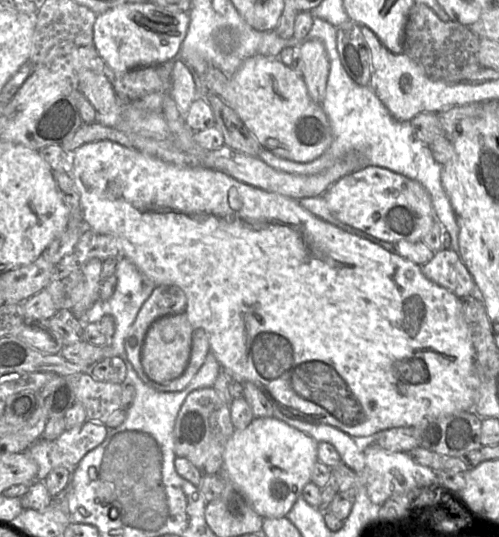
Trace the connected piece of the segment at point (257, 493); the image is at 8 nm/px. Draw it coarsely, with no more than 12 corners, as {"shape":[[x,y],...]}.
{"shape":[[274,418],[235,429],[221,472],[263,518],[286,517],[318,442]]}

